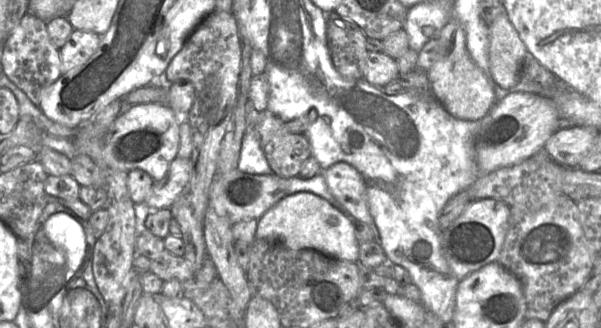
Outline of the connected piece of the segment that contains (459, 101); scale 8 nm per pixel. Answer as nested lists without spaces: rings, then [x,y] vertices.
[[[451,19],[436,38],[440,44],[440,58],[428,70],[430,90],[434,97],[455,118],[475,121],[484,118],[497,102],[492,82],[470,57],[466,34],[459,21]]]

